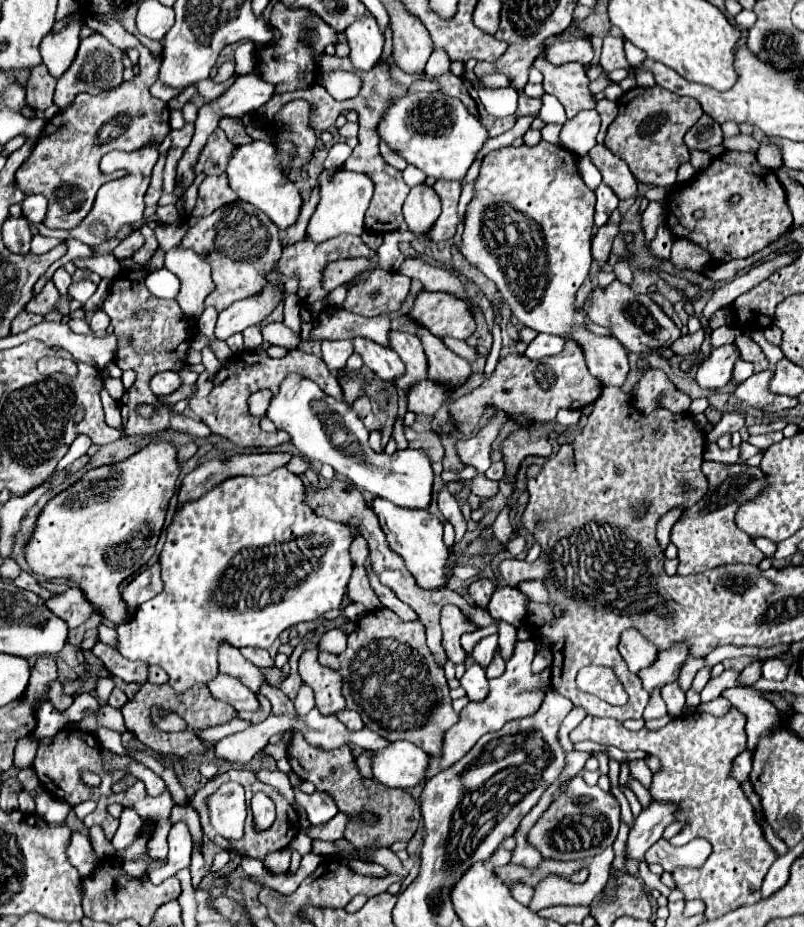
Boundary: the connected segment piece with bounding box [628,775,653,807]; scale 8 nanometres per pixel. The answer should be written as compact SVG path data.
M630 775L628 777L628 782L628 786L633 790L641 805L647 807L653 799L649 790L645 789L640 782L632 778Z

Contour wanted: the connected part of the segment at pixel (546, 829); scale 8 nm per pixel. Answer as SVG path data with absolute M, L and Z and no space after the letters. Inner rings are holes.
M580 776L572 778L568 788L560 794L560 800L552 802L548 810L528 832L528 844L532 844L544 858L550 860L578 860L592 858L604 848L612 846L620 824L620 804L598 786L588 786Z

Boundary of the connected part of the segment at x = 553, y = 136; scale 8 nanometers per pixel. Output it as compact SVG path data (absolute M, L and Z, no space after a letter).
M546 124L544 128L542 128L542 138L546 140L546 142L552 142L552 144L558 144L558 146L564 146L562 142L560 142L560 126L558 124Z

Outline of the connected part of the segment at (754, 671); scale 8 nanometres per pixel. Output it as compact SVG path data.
M762 660L750 664L748 668L742 670L742 674L740 674L740 684L742 686L750 686L752 682L756 682L760 678L760 664L762 664Z

